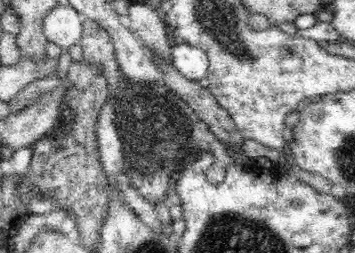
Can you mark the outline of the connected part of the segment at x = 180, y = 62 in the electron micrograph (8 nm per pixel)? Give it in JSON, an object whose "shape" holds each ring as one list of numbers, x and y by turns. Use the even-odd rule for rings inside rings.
{"shape":[[186,43,173,44,171,58,175,69,187,79,199,82,208,74,209,61,200,47,193,47]]}

